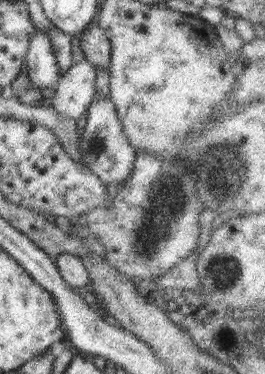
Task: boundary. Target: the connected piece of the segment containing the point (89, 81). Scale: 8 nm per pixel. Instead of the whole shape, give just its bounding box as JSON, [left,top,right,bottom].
[51,55,97,120]

